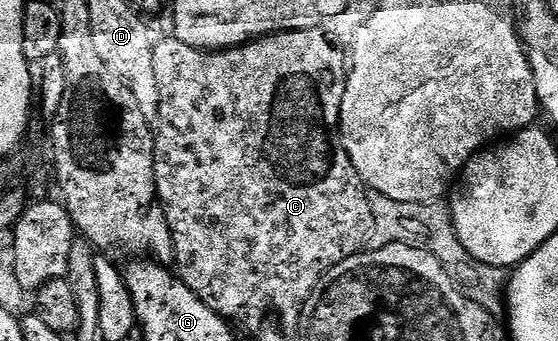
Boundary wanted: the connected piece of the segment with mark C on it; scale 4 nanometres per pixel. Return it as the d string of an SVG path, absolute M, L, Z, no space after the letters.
M323 28L292 29L289 33L273 33L253 39L247 45L234 49L209 51L195 49L182 43L175 35L165 41L157 40L154 51L154 79L158 79L158 122L154 129L156 138L156 195L164 208L166 223L174 239L174 269L181 281L225 321L260 321L271 309L277 309L286 320L297 320L302 306L320 280L338 263L353 257L365 248L369 233L373 229L372 208L368 202L369 190L355 170L354 163L340 141L340 116L342 115L343 93L346 91L349 62Z

